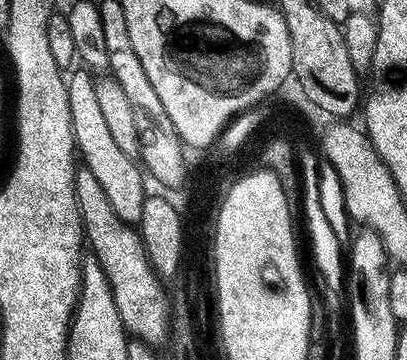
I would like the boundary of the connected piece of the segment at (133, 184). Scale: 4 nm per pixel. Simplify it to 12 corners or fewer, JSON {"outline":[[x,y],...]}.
{"outline":[[95,76],[66,79],[77,154],[120,221],[137,225],[143,168],[112,138]]}

